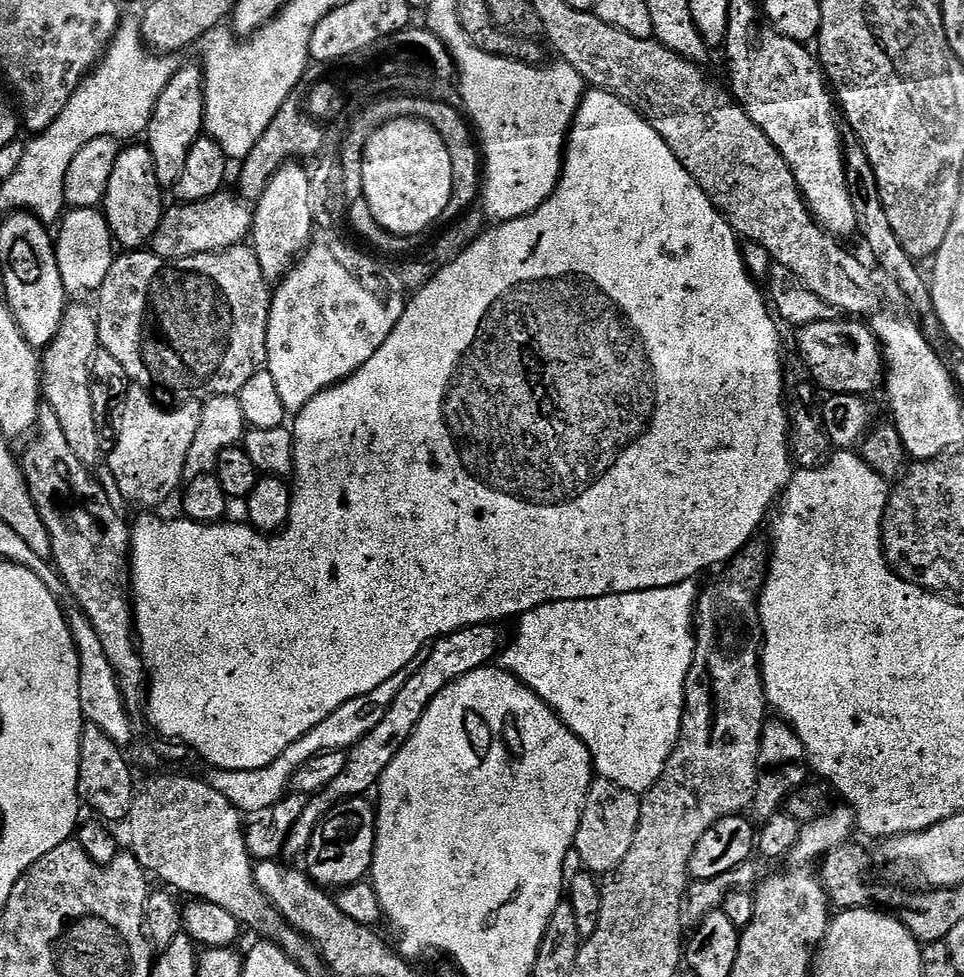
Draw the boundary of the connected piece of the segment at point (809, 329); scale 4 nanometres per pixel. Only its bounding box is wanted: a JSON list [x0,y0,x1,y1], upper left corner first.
[795,318,882,396]

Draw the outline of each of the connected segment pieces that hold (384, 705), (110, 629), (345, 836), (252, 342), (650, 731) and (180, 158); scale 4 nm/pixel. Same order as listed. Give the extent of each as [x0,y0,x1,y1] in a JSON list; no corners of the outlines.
[[206,672,405,814],[22,402,148,714],[306,798,376,890],[94,243,270,402],[499,579,698,794],[146,67,204,190]]

